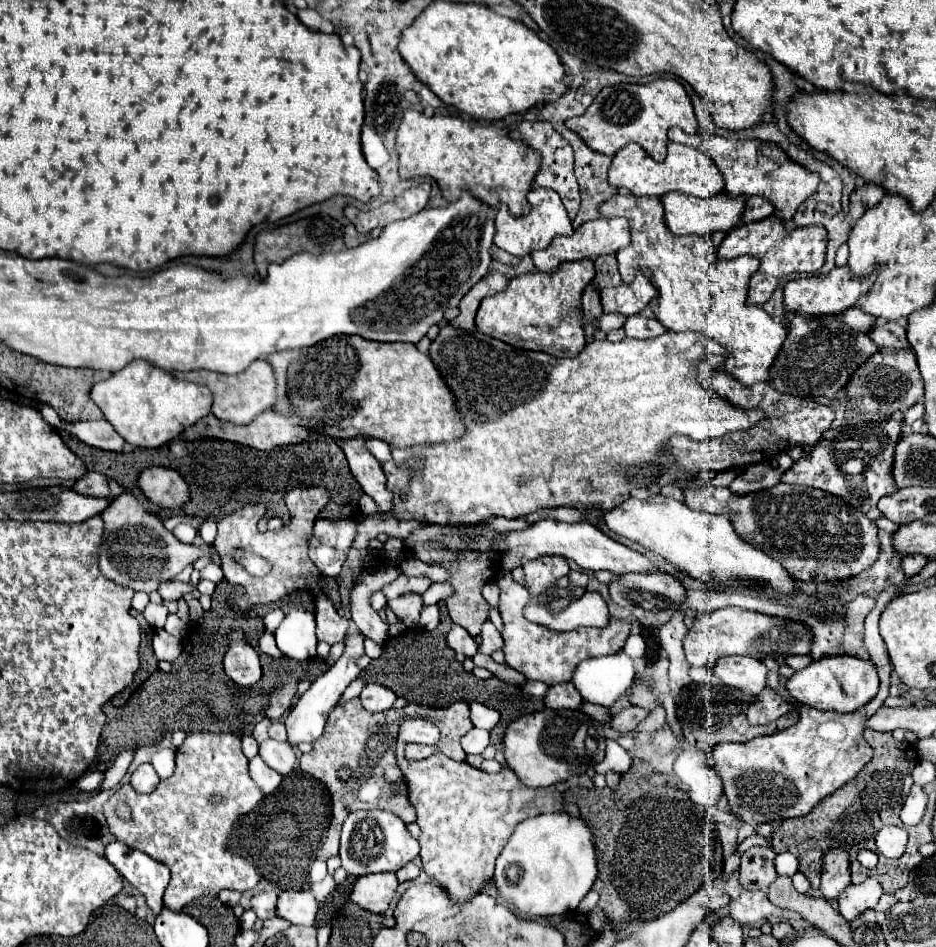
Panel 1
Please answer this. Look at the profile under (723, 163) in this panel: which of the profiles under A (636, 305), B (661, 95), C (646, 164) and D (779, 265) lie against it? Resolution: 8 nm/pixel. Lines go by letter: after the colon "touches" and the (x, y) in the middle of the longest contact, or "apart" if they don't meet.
A: apart
B: touches (673, 127)
C: touches (706, 155)
D: touches (781, 218)

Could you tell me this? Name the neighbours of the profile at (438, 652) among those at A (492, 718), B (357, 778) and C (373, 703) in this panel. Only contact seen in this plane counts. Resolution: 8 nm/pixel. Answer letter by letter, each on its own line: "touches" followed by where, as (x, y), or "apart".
A: touches (487, 706)
B: touches (439, 706)
C: touches (385, 686)

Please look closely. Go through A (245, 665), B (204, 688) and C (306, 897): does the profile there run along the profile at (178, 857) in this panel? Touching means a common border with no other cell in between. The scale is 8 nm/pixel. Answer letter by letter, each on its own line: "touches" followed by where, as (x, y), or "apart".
A: apart
B: touches (214, 732)
C: apart

